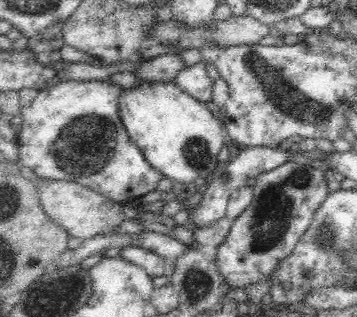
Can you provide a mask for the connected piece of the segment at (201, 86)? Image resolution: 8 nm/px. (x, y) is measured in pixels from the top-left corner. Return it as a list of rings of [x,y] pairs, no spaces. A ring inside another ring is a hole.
[[[200,61],[185,67],[179,74],[177,74],[173,82],[183,90],[187,92],[191,97],[206,102],[211,100],[213,81],[206,73],[206,63]]]

